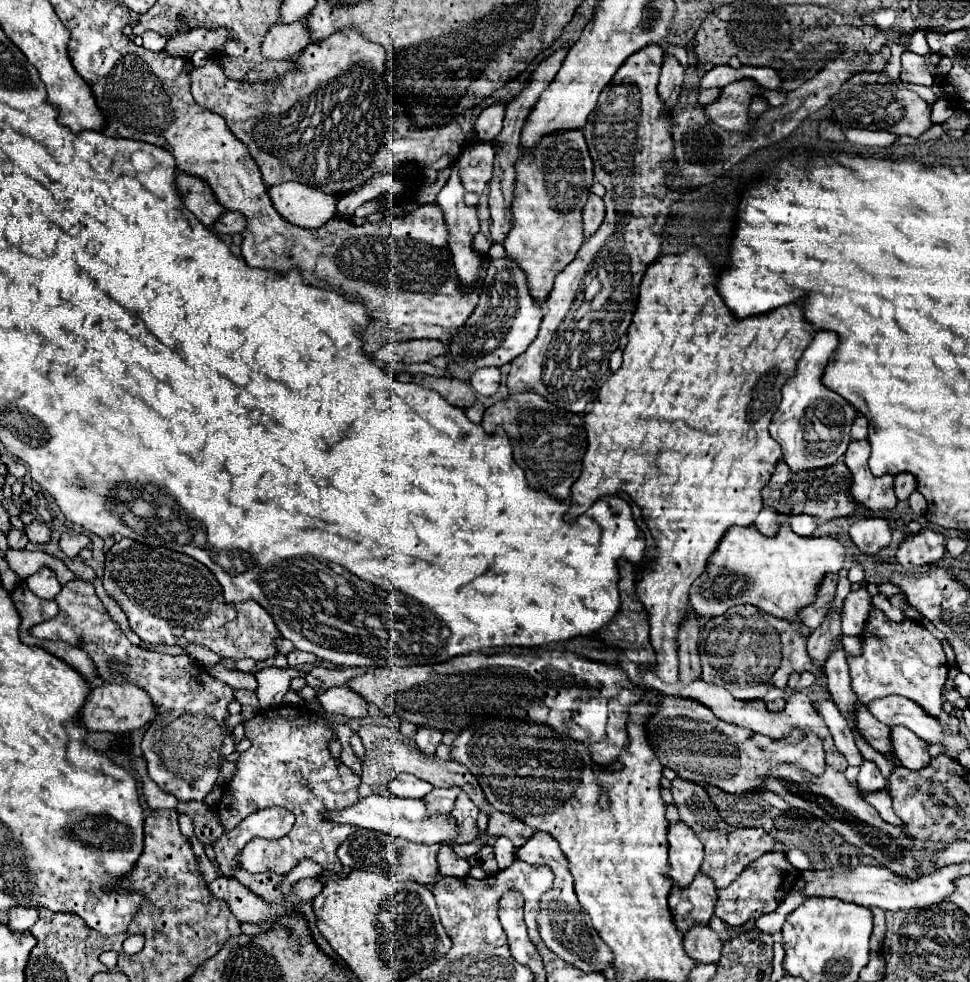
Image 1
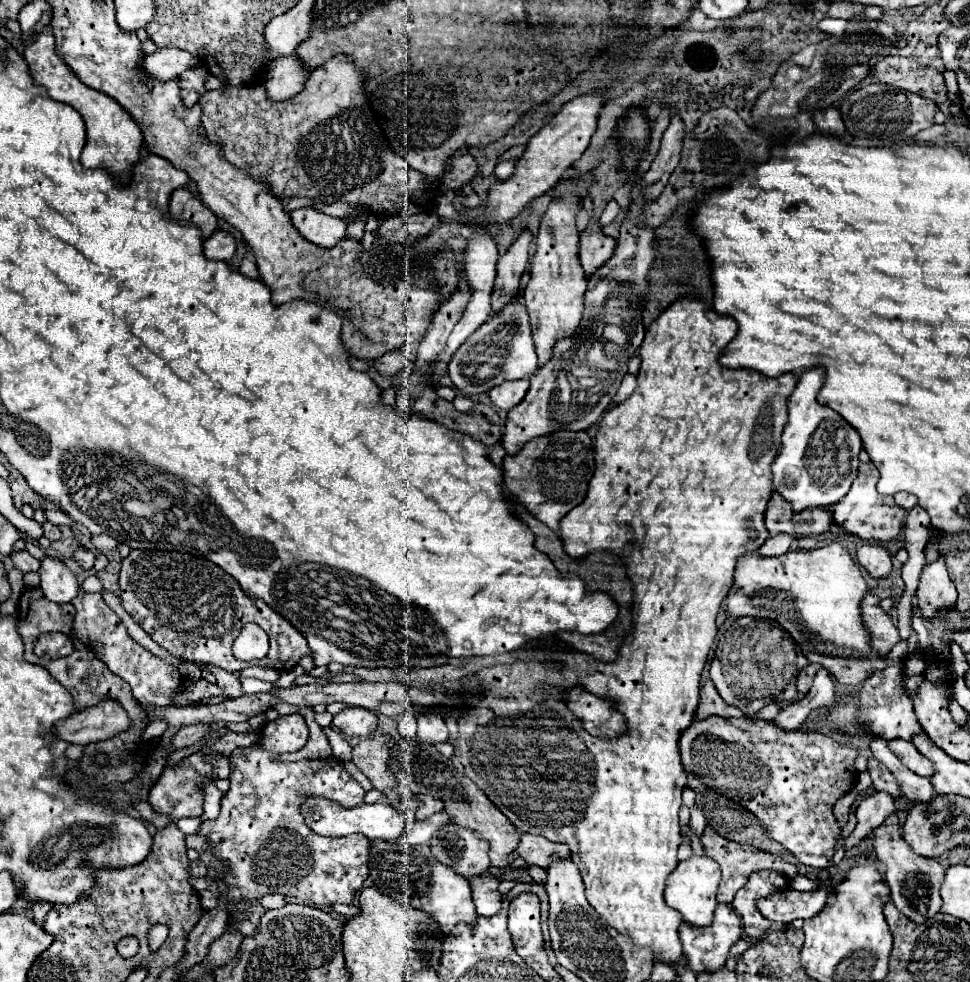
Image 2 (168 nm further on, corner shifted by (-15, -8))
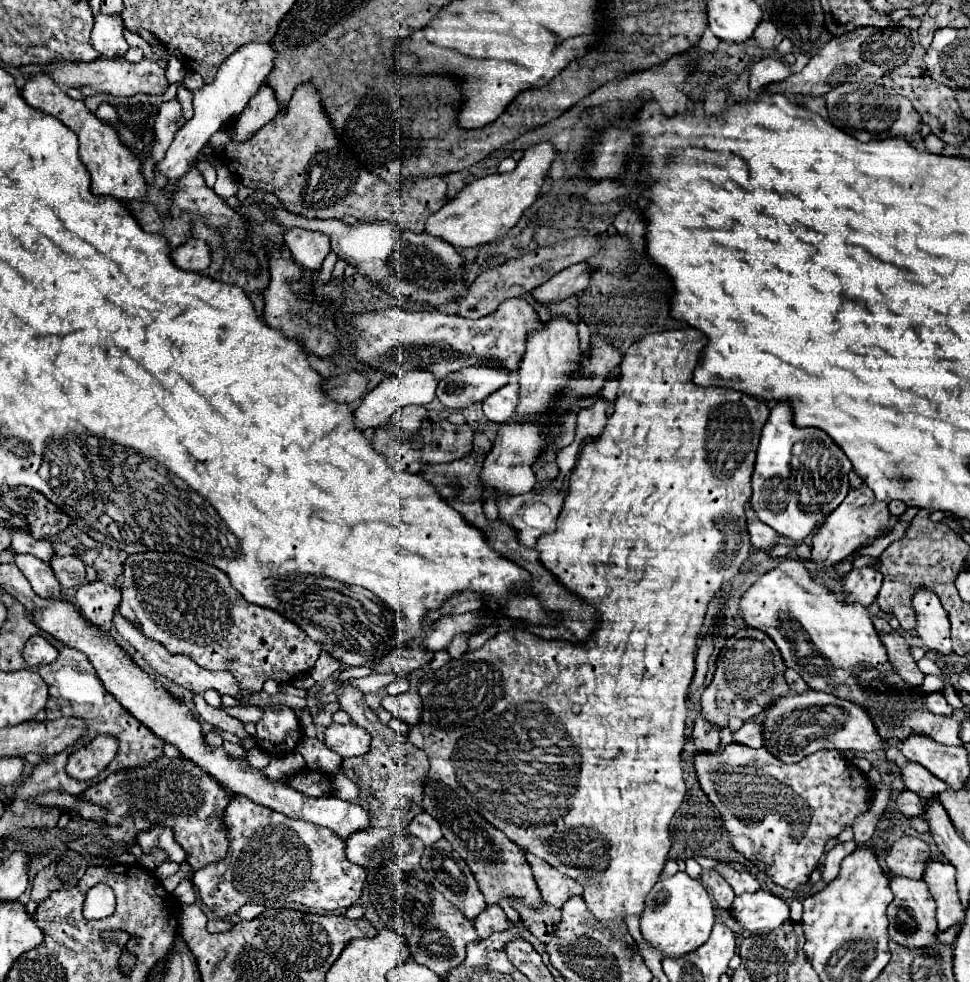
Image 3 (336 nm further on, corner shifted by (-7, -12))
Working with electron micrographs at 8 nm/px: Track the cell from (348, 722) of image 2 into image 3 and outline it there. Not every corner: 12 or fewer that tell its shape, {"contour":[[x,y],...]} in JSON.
{"contour":[[332,722],[324,744],[342,758],[360,756],[370,748],[370,736],[356,724]]}

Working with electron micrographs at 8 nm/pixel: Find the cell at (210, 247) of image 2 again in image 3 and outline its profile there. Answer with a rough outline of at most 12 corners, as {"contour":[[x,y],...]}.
{"contour":[[188,238],[172,252],[182,270],[204,272],[210,264],[210,246]]}

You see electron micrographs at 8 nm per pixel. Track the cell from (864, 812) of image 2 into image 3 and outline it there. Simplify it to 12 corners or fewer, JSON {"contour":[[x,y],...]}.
{"contour":[[854,840],[836,844],[826,854],[822,878],[834,880],[842,862],[858,848]]}

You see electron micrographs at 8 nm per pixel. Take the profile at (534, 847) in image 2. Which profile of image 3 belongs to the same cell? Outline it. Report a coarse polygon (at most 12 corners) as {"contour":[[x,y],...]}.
{"contour":[[524,854],[544,902],[560,908],[582,894],[574,878],[552,864]]}

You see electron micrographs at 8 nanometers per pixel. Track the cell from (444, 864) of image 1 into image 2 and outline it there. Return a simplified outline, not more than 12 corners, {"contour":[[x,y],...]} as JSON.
{"contour":[[490,874],[474,878],[472,898],[478,916],[502,908],[498,882]]}

